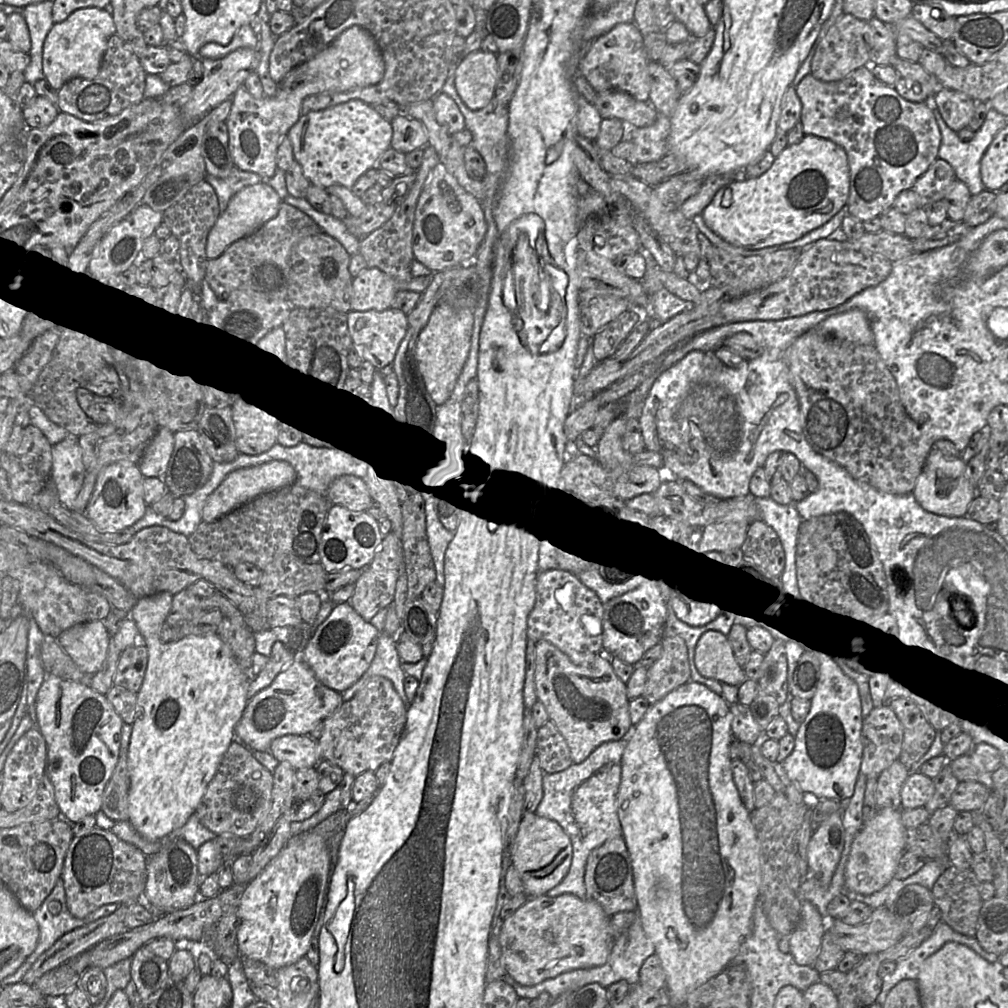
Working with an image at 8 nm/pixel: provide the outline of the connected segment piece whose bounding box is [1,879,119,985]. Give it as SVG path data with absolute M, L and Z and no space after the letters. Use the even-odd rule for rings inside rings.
M59 879L43 904L32 913L39 925L39 940L33 954L29 960L26 960L20 966L18 971L4 978L1 984L10 985L22 982L23 977L36 960L51 948L61 937L75 929L87 926L100 918L111 915L118 907L119 904L117 903L106 904L84 918L76 918L68 910L64 884L63 881ZM52 901L58 901L61 904L61 911L55 916L49 911L49 905Z

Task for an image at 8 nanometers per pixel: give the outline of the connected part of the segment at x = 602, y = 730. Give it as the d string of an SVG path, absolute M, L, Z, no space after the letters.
M546 640L536 642L534 682L537 699L540 700L559 732L564 737L573 763L584 761L589 754L607 741L626 738L632 729L629 716L629 698L624 683L611 665L611 656L606 650L597 653L589 665L577 665L552 643Z

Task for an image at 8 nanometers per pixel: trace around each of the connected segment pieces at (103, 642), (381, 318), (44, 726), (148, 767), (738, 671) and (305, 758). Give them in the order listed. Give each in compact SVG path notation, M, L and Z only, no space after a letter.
M92 620L64 630L57 640L83 672L93 675L107 658L110 633L102 620Z
M397 309L384 311L348 312L346 314L348 334L352 350L366 369L378 372L389 366L408 327L407 315Z
M46 674L36 697L36 724L47 744L46 775L54 787L56 803L61 817L76 823L101 810L106 784L118 762L123 720L105 695L95 691L85 682L62 679Z
M167 591L146 596L138 599L130 612L148 649L148 665L137 693L128 754L131 780L128 821L147 840L160 839L182 827L196 811L221 758L236 739L235 727L249 701L248 688L254 677L251 668L245 671L240 667L217 633L188 635L172 642L161 641L160 627L166 622L172 599L173 594Z
M717 630L706 631L699 638L694 662L703 677L720 683L739 686L746 679L743 668L735 660L728 636Z
M309 735L278 737L272 741L269 752L279 762L288 762L296 770L316 767L320 760L318 742Z

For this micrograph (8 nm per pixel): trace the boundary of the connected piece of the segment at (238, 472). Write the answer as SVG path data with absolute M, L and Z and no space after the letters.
M281 460L236 469L230 472L208 496L202 511L202 520L205 522L213 522L225 515L238 504L259 492L272 487L285 485L295 480L297 480L297 473L294 467L290 463Z

